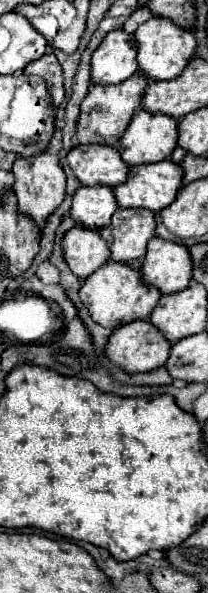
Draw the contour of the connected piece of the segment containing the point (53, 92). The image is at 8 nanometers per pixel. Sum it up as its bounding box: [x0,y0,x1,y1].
[24,53,64,107]

